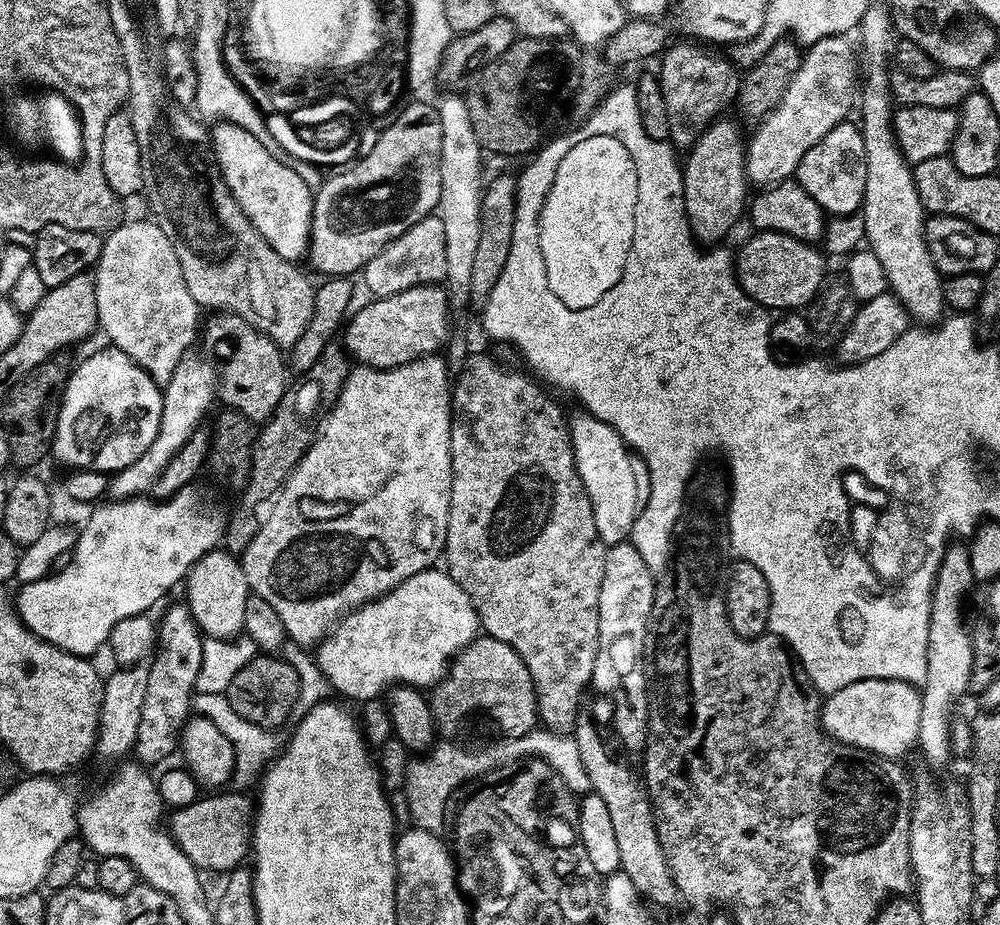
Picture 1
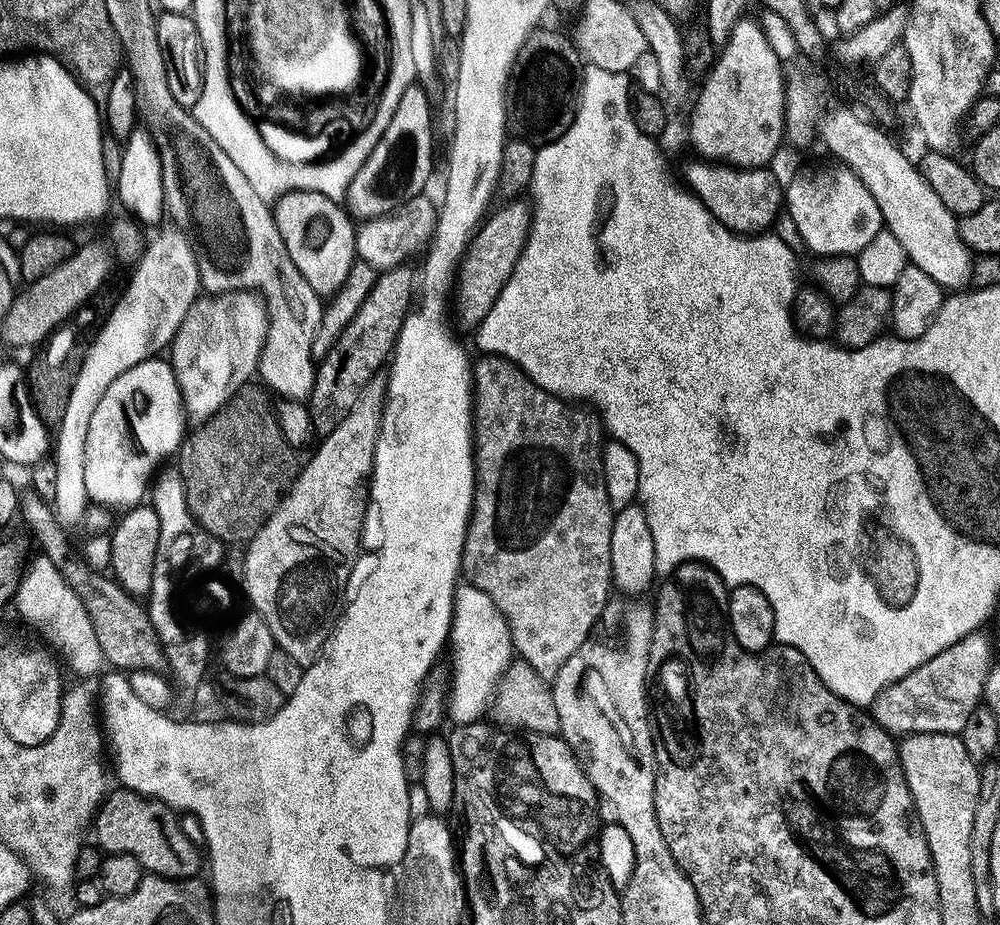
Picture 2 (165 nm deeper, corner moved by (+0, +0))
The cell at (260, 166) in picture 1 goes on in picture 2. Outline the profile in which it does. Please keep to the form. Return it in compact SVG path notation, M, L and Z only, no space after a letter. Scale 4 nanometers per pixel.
M287 192L274 204L278 234L286 242L290 262L298 266L302 278L310 282L321 298L328 298L343 289L346 274L357 262L356 230L353 217L337 201L317 192Z

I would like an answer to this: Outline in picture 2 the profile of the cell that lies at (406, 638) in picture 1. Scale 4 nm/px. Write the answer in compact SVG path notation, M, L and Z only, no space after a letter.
M464 582L457 587L452 611L452 629L448 635L452 660L451 692L448 695L447 715L452 724L475 724L489 711L500 679L514 659L512 631L506 618L494 606L490 594L482 594L473 584Z

